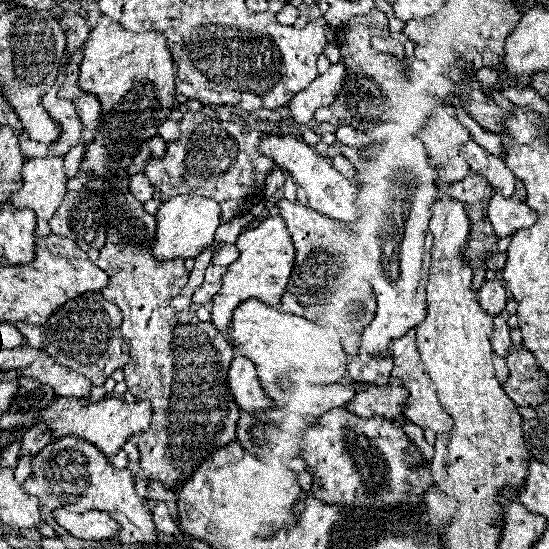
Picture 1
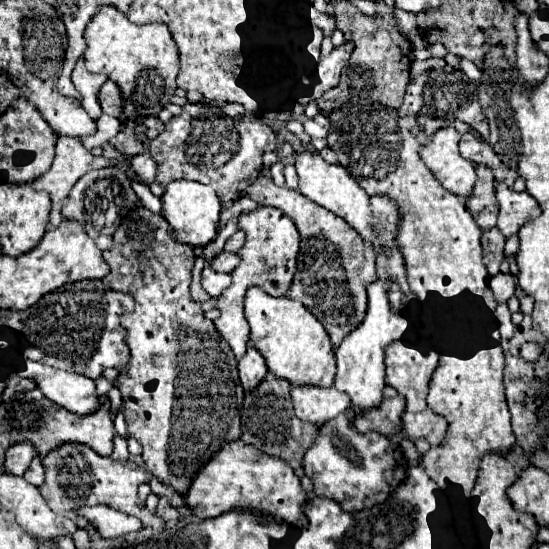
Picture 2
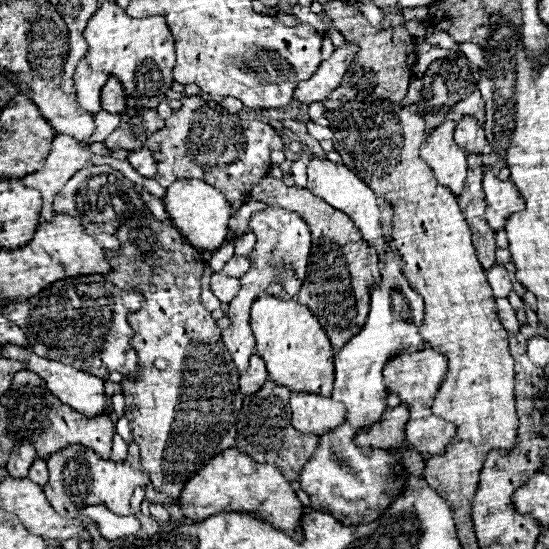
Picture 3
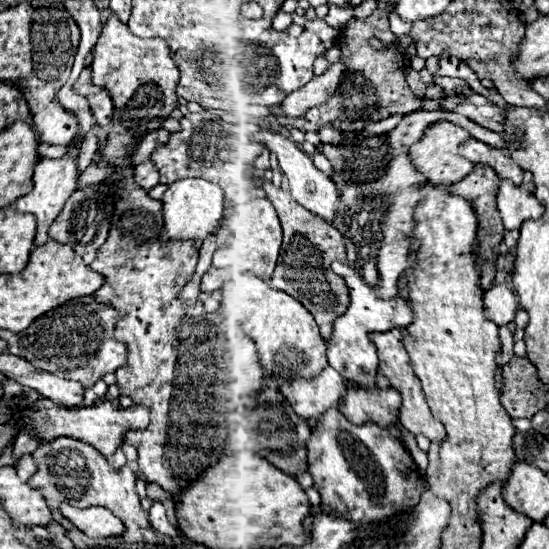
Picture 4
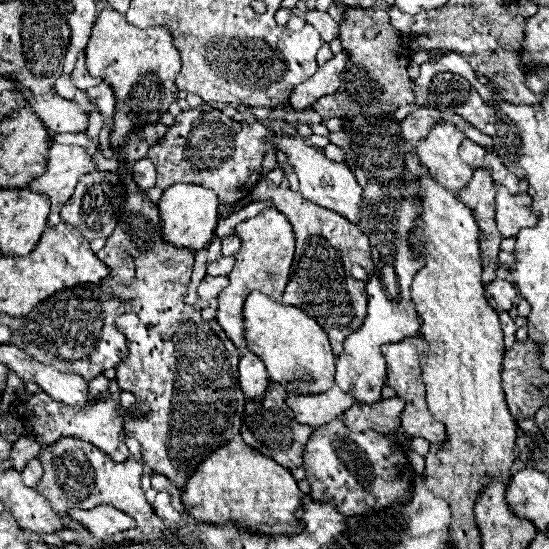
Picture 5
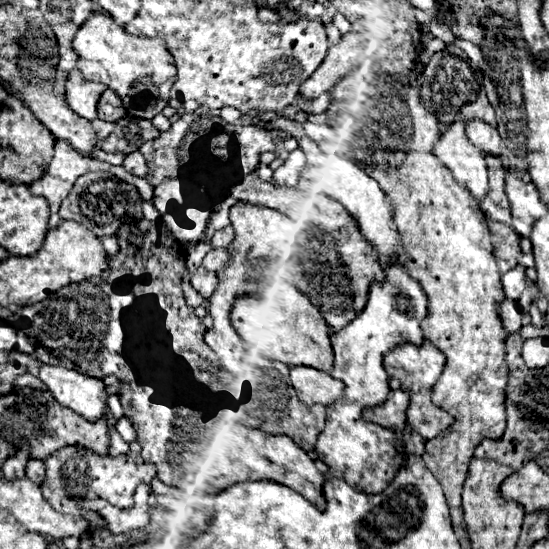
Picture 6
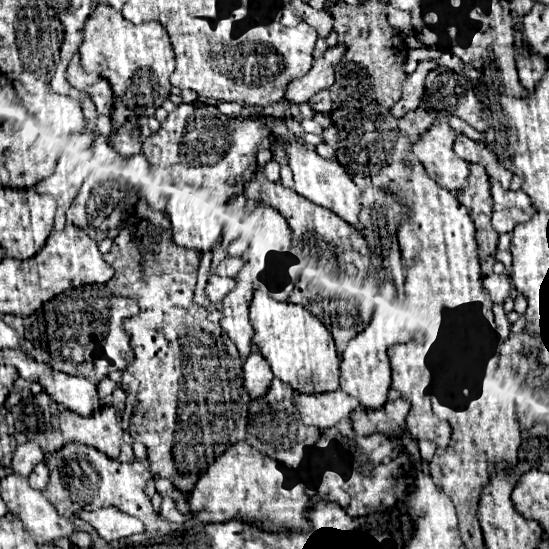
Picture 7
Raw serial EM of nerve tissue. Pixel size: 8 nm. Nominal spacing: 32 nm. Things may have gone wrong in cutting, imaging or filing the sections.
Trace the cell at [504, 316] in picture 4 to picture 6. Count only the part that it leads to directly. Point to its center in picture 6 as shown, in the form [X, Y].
[514, 283]

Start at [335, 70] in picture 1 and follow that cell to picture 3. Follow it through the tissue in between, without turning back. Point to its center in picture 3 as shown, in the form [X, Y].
[331, 72]

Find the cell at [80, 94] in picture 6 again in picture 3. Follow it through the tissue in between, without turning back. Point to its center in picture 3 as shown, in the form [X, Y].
[89, 85]

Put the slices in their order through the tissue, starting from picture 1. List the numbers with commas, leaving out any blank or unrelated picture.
1, 4, 5, 7, 2, 3, 6

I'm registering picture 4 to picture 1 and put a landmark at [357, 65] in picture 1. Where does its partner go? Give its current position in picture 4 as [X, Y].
[355, 68]

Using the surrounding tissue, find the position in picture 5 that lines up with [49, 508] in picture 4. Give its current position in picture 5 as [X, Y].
[54, 513]

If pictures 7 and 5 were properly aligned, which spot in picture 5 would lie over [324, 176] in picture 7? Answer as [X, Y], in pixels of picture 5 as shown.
[329, 179]

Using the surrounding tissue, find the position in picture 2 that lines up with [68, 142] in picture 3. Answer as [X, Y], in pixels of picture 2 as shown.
[73, 143]

